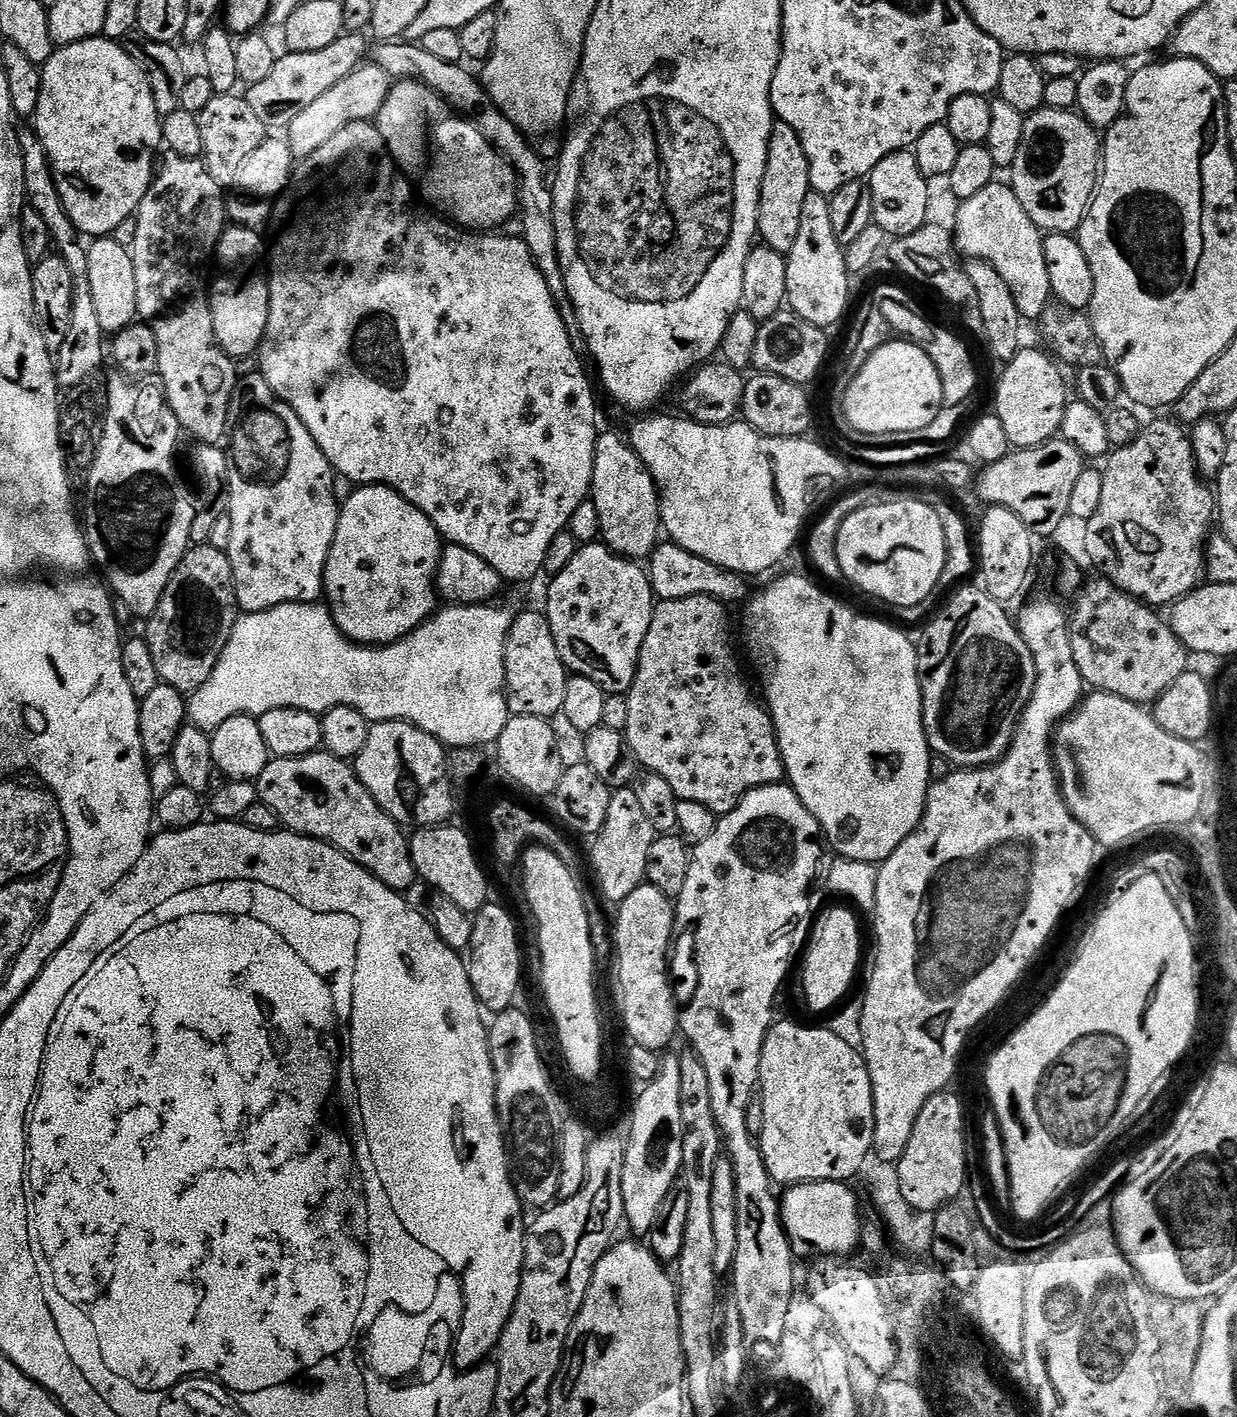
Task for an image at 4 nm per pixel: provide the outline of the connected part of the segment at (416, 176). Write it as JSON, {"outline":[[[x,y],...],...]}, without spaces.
{"outline":[[[417,80],[393,83],[380,111],[378,127],[396,167],[415,185],[419,195],[424,195],[429,201],[424,200],[453,224],[473,233],[487,233],[489,230],[503,229],[500,227],[515,212],[517,215],[521,194],[515,169],[506,157],[496,150],[492,141],[482,134],[480,128],[471,120],[450,110],[449,105],[425,84],[420,84]]]}

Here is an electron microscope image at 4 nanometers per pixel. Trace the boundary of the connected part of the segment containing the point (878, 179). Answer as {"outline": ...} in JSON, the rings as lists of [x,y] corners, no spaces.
{"outline":[[[912,150],[891,152],[878,166],[874,166],[870,177],[870,187],[874,198],[874,224],[881,227],[889,237],[909,236],[923,224],[929,223],[928,216],[929,177],[922,174]]]}

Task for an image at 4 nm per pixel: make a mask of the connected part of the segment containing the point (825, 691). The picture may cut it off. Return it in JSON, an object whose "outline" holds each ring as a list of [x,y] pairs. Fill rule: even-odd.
{"outline":[[[780,576],[773,584],[768,584],[760,593],[753,595],[747,601],[748,609],[744,612],[744,632],[748,635],[748,652],[752,655],[754,663],[760,667],[760,676],[764,679],[764,696],[766,707],[772,713],[772,722],[776,726],[776,736],[780,739],[780,753],[784,759],[784,771],[786,773],[787,783],[798,794],[798,798],[802,798],[802,802],[806,806],[806,810],[810,810],[810,814],[814,814],[814,818],[818,818],[820,829],[824,831],[827,843],[834,849],[837,857],[845,860],[857,860],[860,863],[870,863],[879,865],[886,858],[890,858],[890,854],[894,854],[894,850],[898,850],[898,846],[902,846],[902,842],[906,842],[906,838],[912,832],[915,832],[919,826],[921,818],[924,816],[924,809],[928,806],[928,789],[934,783],[934,775],[932,776],[932,760],[934,761],[934,753],[928,746],[928,735],[924,729],[924,692],[920,689],[920,662],[918,659],[918,648],[912,640],[904,632],[899,632],[896,628],[891,628],[888,624],[883,624],[880,620],[875,620],[872,616],[863,616],[860,612],[855,612],[852,608],[847,608],[840,600],[835,600],[828,592],[823,592],[818,585],[812,580],[807,580],[804,576]]]}

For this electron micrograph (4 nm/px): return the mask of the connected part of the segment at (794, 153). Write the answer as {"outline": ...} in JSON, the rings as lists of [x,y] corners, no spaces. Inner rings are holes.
{"outline":[[[773,123],[772,137],[768,147],[768,162],[762,190],[760,191],[760,227],[758,236],[767,247],[775,252],[787,254],[798,242],[798,232],[802,230],[802,220],[806,198],[812,191],[810,166],[806,150],[798,134],[790,125]]]}

